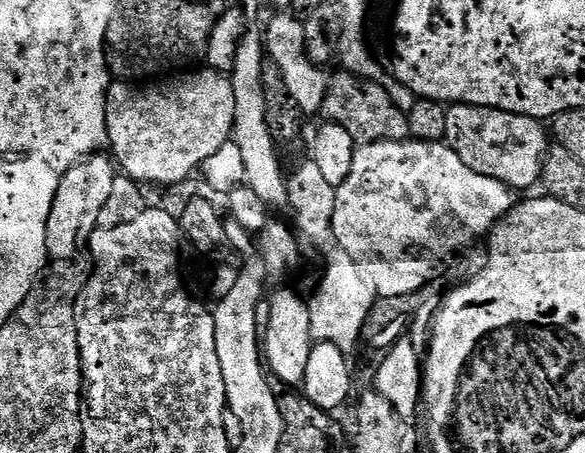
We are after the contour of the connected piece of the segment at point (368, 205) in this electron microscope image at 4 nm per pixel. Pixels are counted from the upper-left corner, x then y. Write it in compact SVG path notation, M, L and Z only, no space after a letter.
M412 139L407 141L376 141L370 145L360 146L351 163L351 175L347 175L344 183L336 186L336 191L333 221L335 236L339 239L340 246L358 265L360 273L377 293L378 298L411 295L423 288L424 285L428 285L430 281L434 280L436 273L433 272L436 271L437 264L444 257L449 257L452 253L457 253L460 249L475 244L480 237L481 240L488 238L494 227L513 210L515 204L514 190L510 189L508 185L504 185L499 179L479 175L479 171L471 171L471 167L467 167L467 163L463 163L463 159L459 159L459 155L448 143Z

